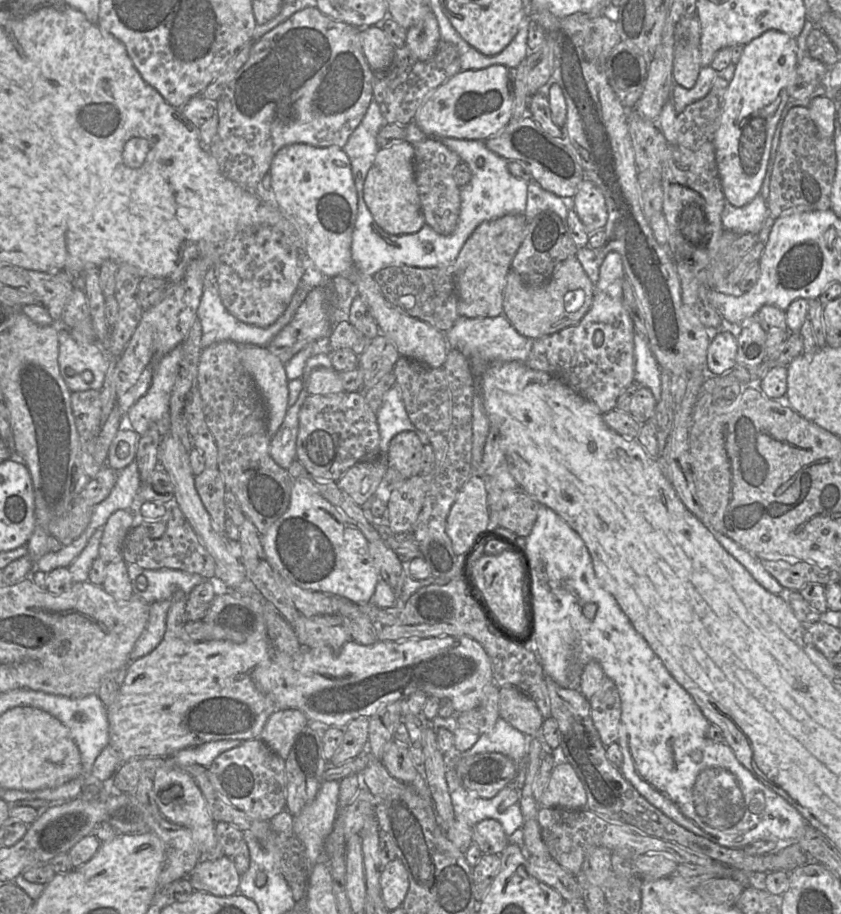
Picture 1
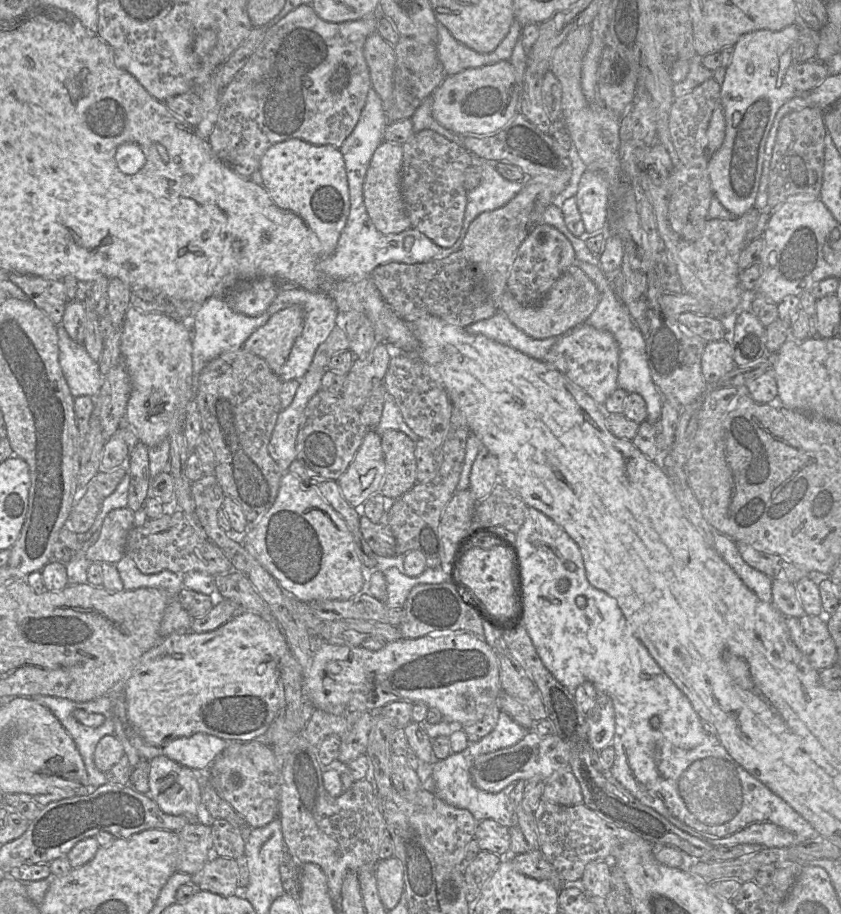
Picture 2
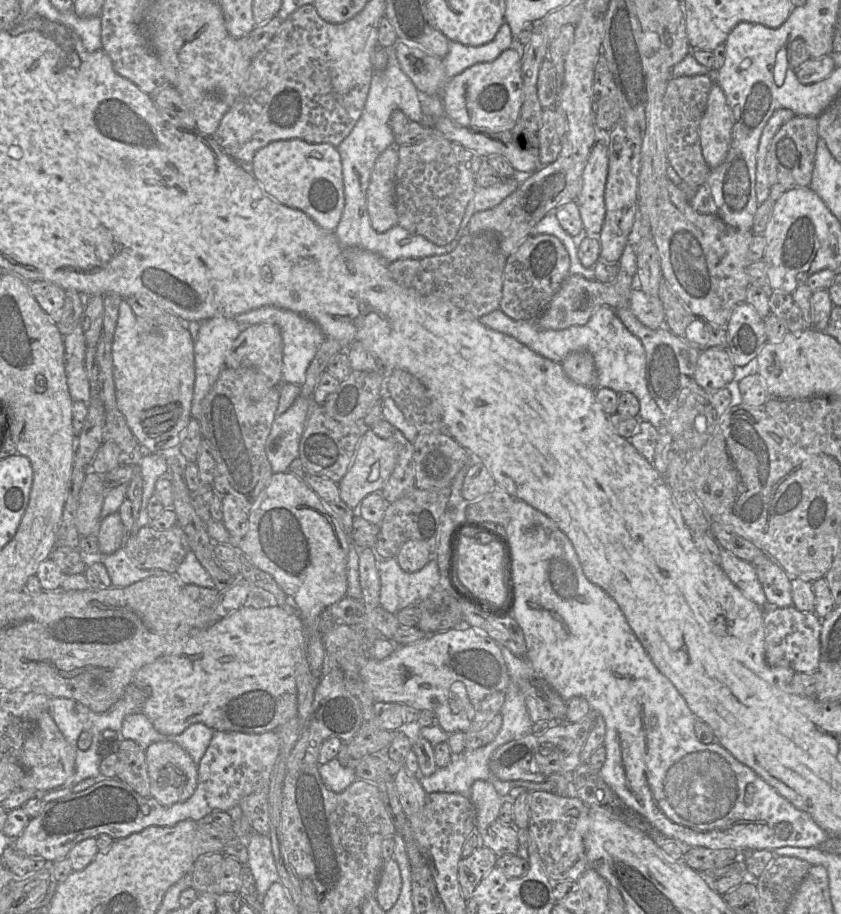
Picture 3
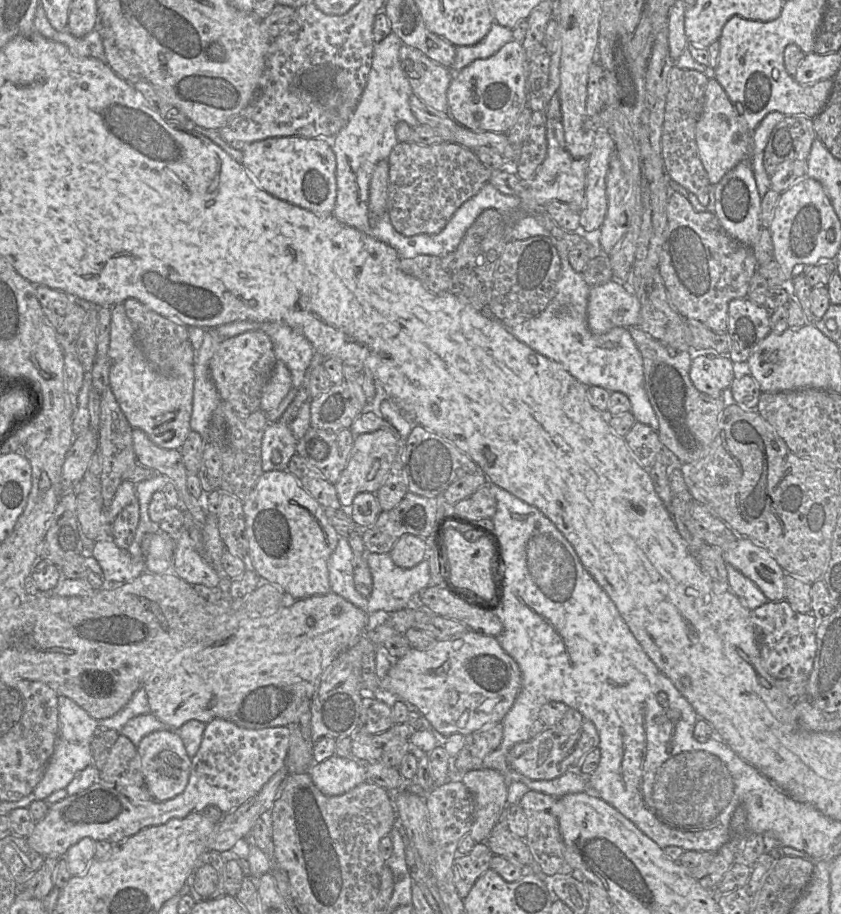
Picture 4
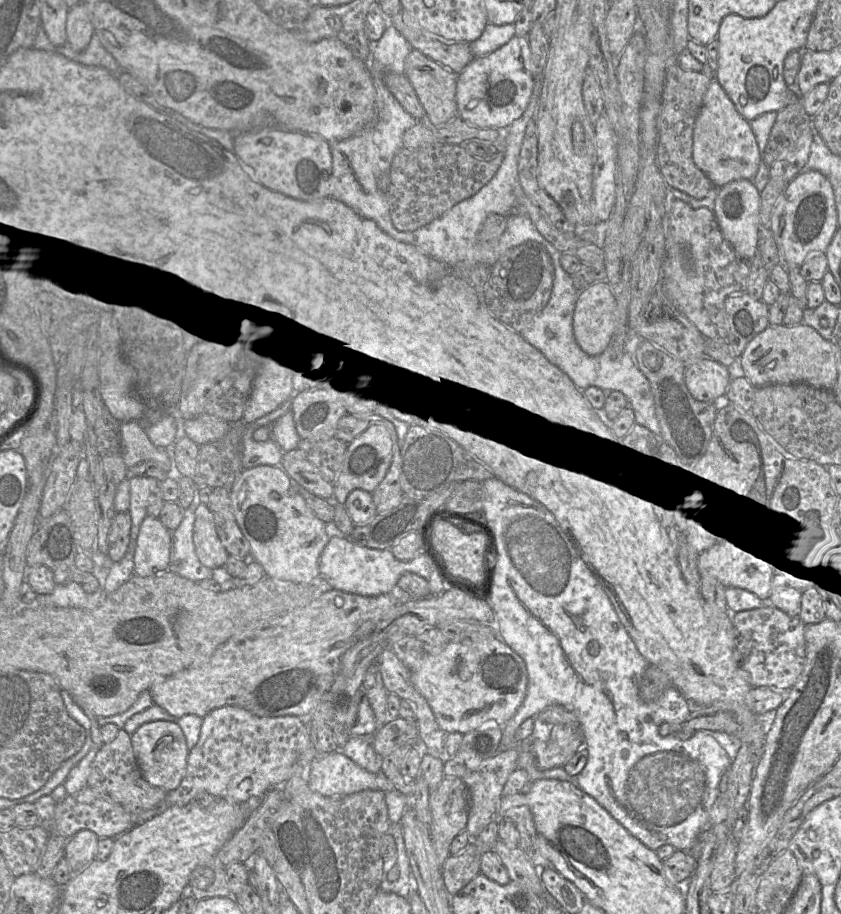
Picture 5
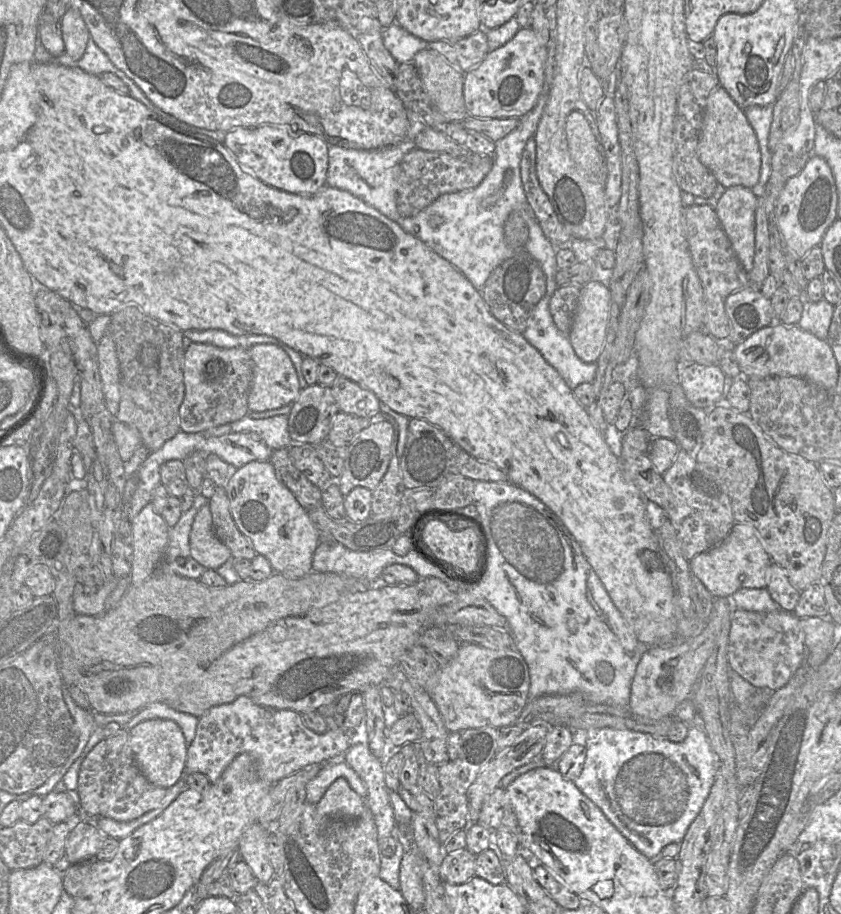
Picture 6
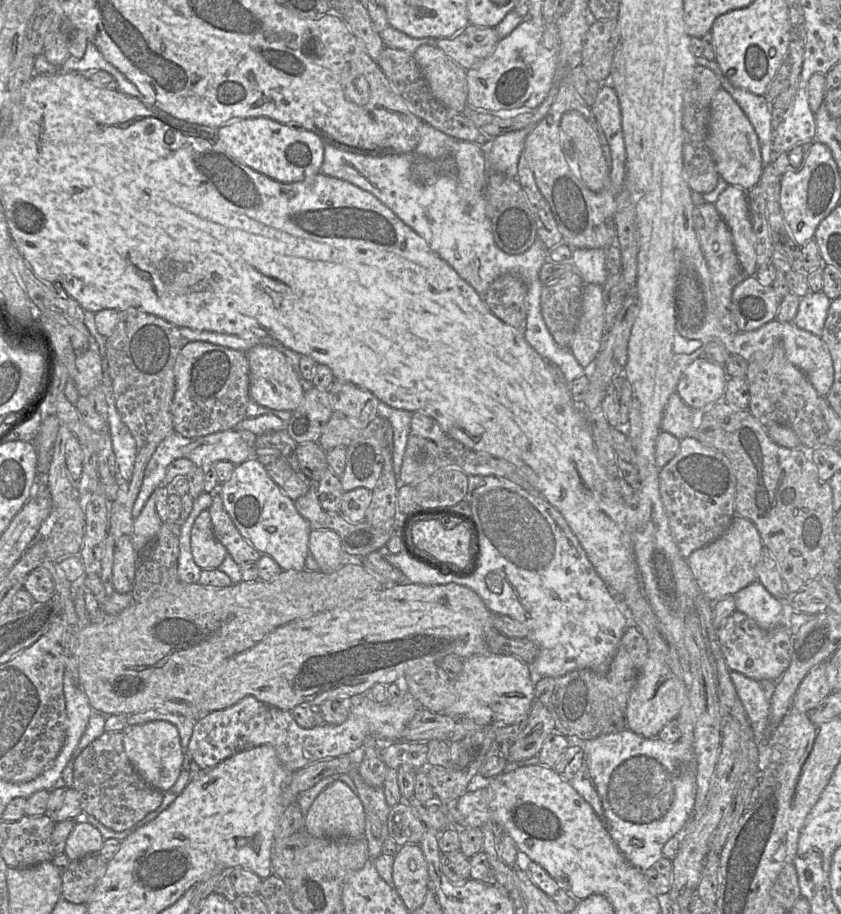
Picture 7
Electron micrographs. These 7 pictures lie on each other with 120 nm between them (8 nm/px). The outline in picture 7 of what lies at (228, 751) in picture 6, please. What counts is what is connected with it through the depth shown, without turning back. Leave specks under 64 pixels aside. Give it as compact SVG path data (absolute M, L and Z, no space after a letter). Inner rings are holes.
M409 691L396 702L378 703L369 693L351 698L353 706L343 723L323 723L314 728L302 728L290 711L265 704L253 696L246 696L231 707L212 711L195 722L187 751L202 770L207 770L240 751L269 744L276 750L283 767L289 773L294 773L320 760L349 755L361 749L368 736L402 740L405 727L421 708Z

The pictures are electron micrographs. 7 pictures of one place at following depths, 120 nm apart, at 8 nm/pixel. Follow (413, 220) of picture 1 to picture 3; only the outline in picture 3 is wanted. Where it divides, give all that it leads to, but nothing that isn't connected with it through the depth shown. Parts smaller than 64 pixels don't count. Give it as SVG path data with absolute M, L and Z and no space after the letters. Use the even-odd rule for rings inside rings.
M396 146L379 154L371 171L367 188L367 210L371 227L385 232L397 225L394 179L398 163Z

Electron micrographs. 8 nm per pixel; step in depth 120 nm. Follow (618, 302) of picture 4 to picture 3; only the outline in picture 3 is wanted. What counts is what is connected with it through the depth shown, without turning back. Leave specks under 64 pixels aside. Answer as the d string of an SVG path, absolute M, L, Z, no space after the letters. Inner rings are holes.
M633 289L629 296L629 308L646 327L650 329L666 327L664 306L658 296Z

